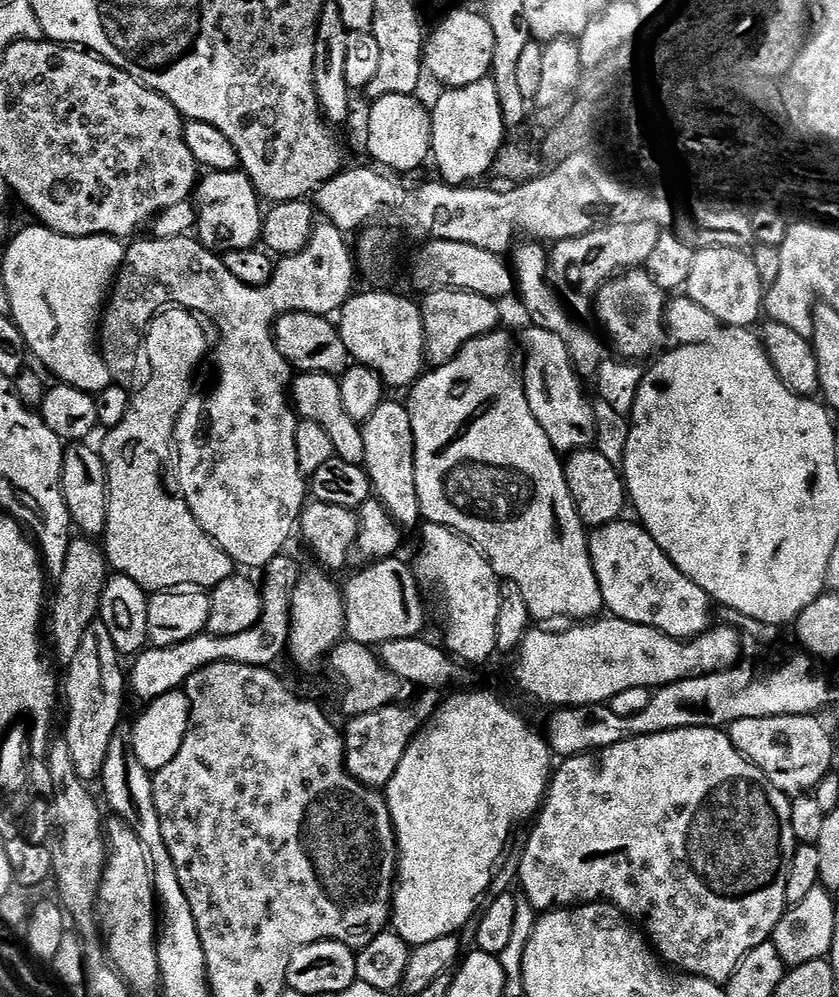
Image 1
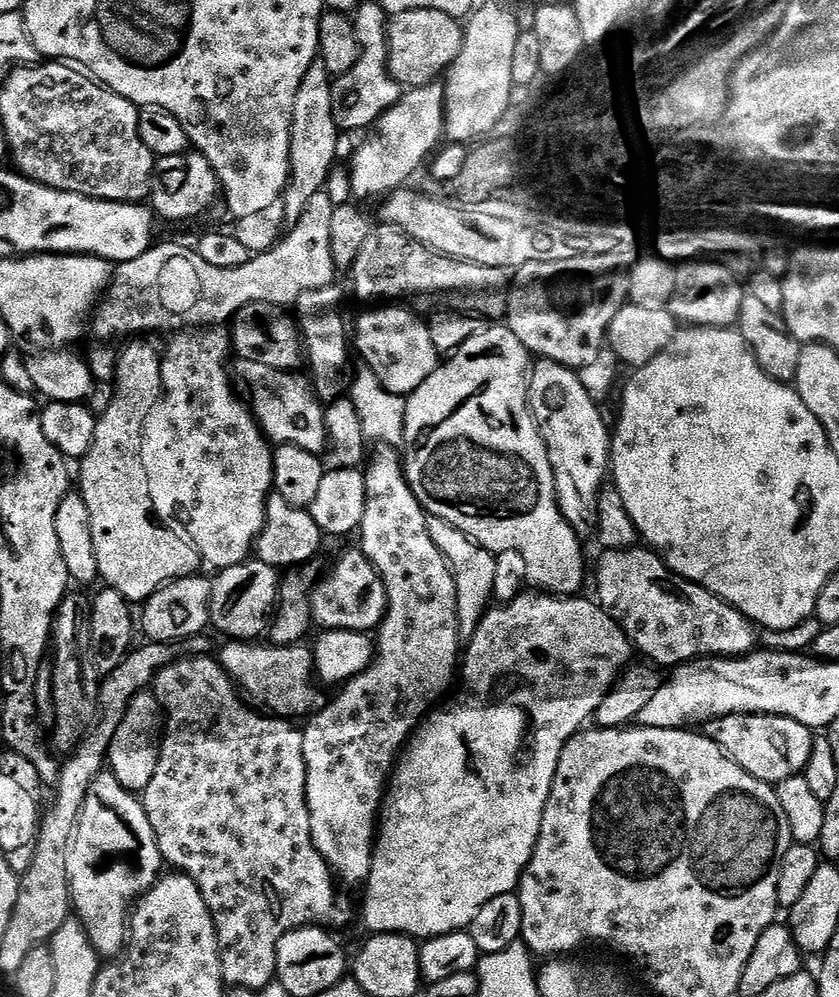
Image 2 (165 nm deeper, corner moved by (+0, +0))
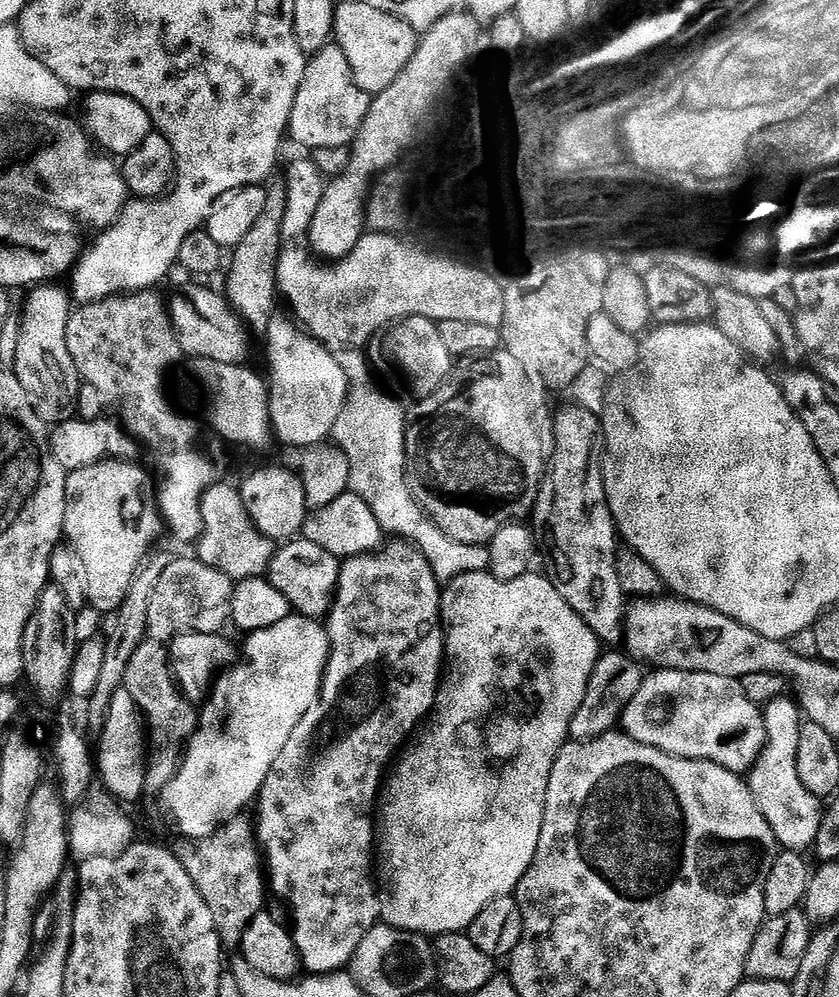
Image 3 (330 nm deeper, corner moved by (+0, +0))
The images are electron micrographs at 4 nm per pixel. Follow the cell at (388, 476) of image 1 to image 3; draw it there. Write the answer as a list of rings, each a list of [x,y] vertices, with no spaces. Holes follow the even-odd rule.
[[[381,551],[379,554],[353,556],[343,561],[338,603],[333,605],[332,611],[326,617],[328,641],[332,644],[332,652],[328,655],[328,668],[324,672],[320,698],[306,714],[306,718],[298,722],[294,734],[290,734],[290,742],[282,746],[282,754],[278,754],[278,762],[274,762],[274,770],[266,778],[264,789],[260,791],[258,797],[258,809],[260,808],[258,844],[266,857],[266,868],[270,873],[270,888],[271,891],[273,888],[282,899],[288,900],[289,906],[292,907],[292,916],[296,919],[294,939],[296,949],[300,952],[303,971],[316,978],[331,976],[334,972],[347,969],[352,963],[358,946],[362,946],[362,938],[366,938],[366,934],[370,934],[370,930],[381,923],[382,905],[378,891],[378,876],[374,871],[374,853],[378,848],[376,815],[378,801],[382,795],[382,785],[385,783],[386,773],[394,757],[405,747],[409,737],[421,727],[425,717],[435,709],[442,669],[446,664],[446,628],[442,623],[442,600],[440,604],[441,577],[437,576],[433,563],[425,559],[419,551],[408,551],[412,552]]]

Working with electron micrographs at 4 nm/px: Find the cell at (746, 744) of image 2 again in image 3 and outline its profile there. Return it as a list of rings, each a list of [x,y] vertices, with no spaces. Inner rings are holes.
[[[669,668],[649,671],[643,677],[638,694],[624,708],[622,728],[630,738],[646,746],[654,746],[678,758],[714,762],[737,774],[751,773],[768,741],[761,705],[746,696],[746,690],[742,690],[739,680],[726,678],[722,674],[683,672]]]

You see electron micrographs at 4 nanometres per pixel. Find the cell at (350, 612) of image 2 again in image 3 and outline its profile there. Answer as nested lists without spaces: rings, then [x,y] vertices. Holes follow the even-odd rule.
[[[296,538],[277,549],[266,578],[287,597],[289,605],[299,615],[324,618],[337,599],[341,575],[342,564],[337,556],[306,538]]]

